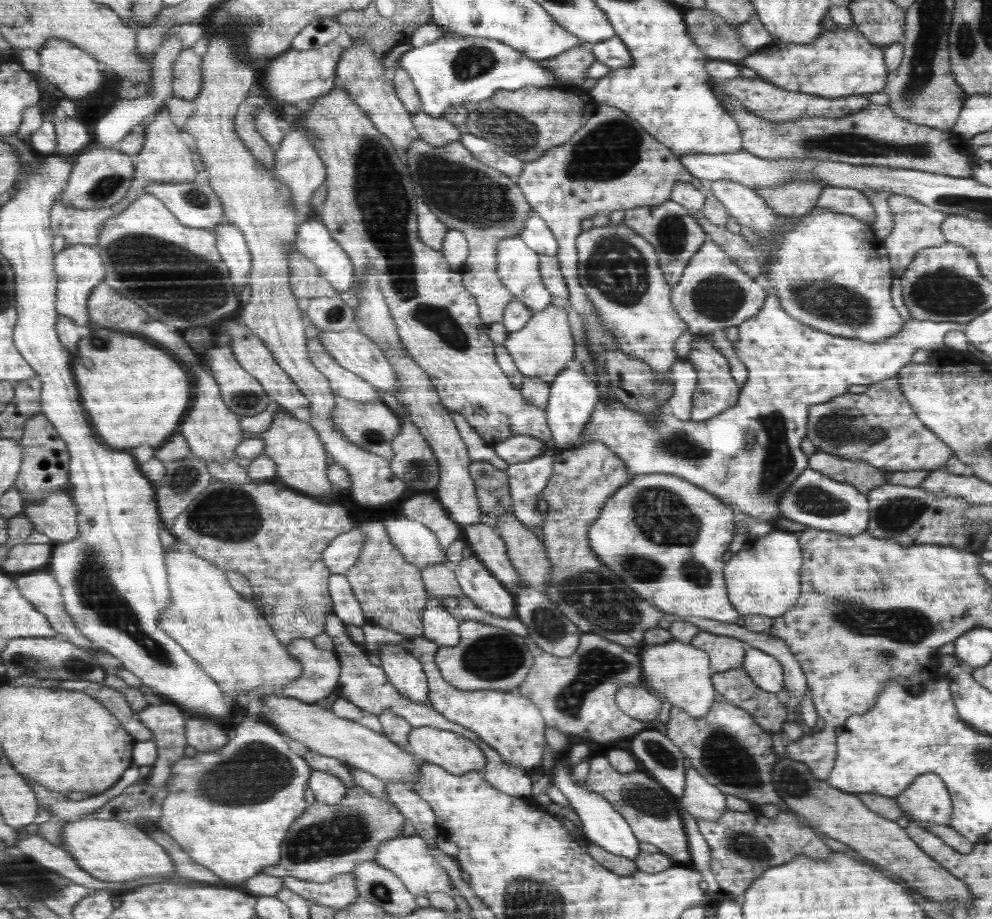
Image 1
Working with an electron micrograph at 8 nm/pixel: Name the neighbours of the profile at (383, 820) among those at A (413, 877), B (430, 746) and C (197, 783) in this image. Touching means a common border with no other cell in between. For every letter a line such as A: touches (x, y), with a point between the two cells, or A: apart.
A: touches (381, 843)
B: apart
C: touches (283, 838)

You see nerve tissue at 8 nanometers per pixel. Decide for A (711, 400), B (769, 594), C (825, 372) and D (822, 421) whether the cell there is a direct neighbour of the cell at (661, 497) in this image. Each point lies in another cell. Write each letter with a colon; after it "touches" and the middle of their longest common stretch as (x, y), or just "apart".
A: apart
B: touches (728, 593)
C: touches (673, 475)
D: apart

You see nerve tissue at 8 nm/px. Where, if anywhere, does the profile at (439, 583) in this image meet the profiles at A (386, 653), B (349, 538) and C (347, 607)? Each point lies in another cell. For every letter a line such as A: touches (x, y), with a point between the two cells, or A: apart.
A: apart
B: apart
C: apart

